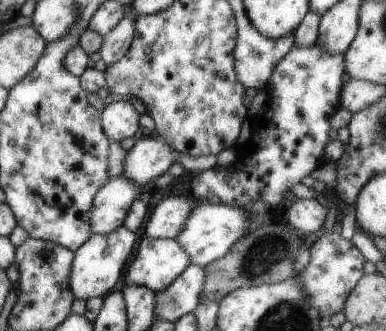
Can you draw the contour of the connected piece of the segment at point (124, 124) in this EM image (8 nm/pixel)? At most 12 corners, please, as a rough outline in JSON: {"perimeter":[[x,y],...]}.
{"perimeter":[[128,101],[101,111],[105,135],[114,141],[139,131],[139,112]]}

